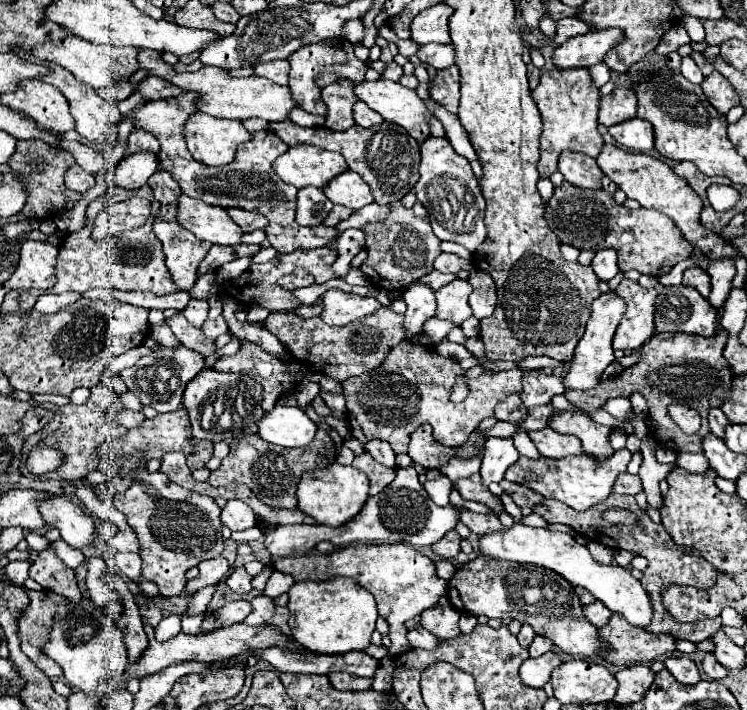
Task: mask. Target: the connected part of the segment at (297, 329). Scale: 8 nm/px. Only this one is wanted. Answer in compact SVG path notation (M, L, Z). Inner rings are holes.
M380 308L378 312L372 312L370 316L362 316L362 320L354 320L354 324L334 328L324 324L318 316L314 318L302 318L292 312L272 312L264 326L278 336L278 340L290 350L290 354L314 366L316 372L334 378L338 382L344 382L350 376L360 376L368 370L378 368L392 346L400 344L404 340L404 326L402 326L402 314L394 312L392 308Z

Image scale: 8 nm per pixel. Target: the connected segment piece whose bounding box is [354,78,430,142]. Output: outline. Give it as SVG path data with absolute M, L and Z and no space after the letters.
M380 78L376 82L364 80L362 84L354 84L354 94L358 96L358 100L378 112L386 122L394 122L406 128L414 140L424 142L428 138L430 130L426 116L430 112L414 90L404 88L398 82Z

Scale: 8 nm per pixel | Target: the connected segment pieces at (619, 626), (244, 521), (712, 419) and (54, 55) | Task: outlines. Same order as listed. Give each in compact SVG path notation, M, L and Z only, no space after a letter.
M618 614L610 618L608 626L598 630L598 636L608 644L604 660L620 666L662 660L676 648L672 636L650 634L646 630L634 628L632 624L626 624L626 620L622 620L622 616Z
M228 500L226 506L222 508L220 520L230 530L246 530L246 528L252 528L258 524L252 508L240 500Z
M712 408L708 412L708 426L710 426L710 432L714 436L718 436L718 438L724 436L724 428L728 426L728 420L726 420L726 416L724 416L724 412L720 408Z
M66 36L62 40L50 40L46 44L38 44L38 48L32 48L32 54L40 60L48 60L64 66L68 72L74 74L74 78L78 78L84 84L90 84L92 88L104 88L116 84L138 70L138 62L136 62L138 50L133 46L98 46L76 36Z

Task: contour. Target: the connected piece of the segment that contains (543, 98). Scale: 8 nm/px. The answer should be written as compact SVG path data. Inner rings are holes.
M586 68L546 70L540 78L540 84L532 90L532 98L542 114L540 160L538 160L538 172L542 178L548 178L552 172L556 172L558 156L562 150L576 150L592 158L598 158L598 152L604 146L604 140L596 130L600 90L594 86L592 76Z

